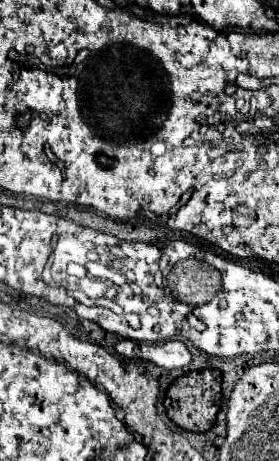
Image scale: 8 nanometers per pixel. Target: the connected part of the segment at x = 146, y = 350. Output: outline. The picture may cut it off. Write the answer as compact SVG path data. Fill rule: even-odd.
M123 339L117 342L115 349L125 357L141 357L163 369L181 369L191 363L191 353L183 341L135 343L135 341Z

